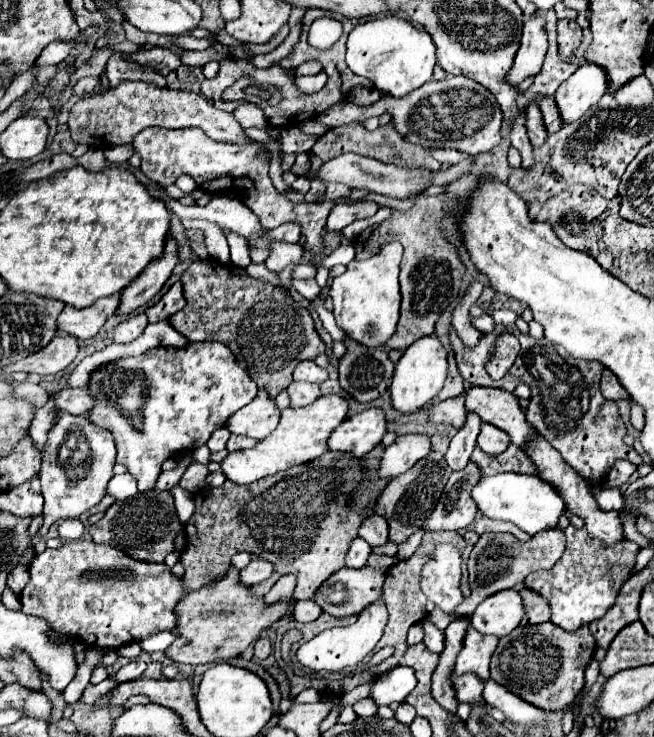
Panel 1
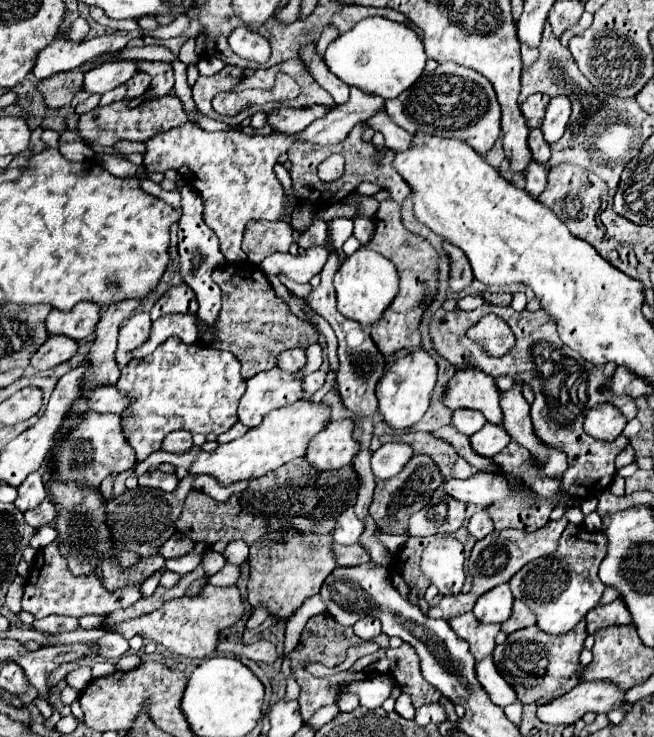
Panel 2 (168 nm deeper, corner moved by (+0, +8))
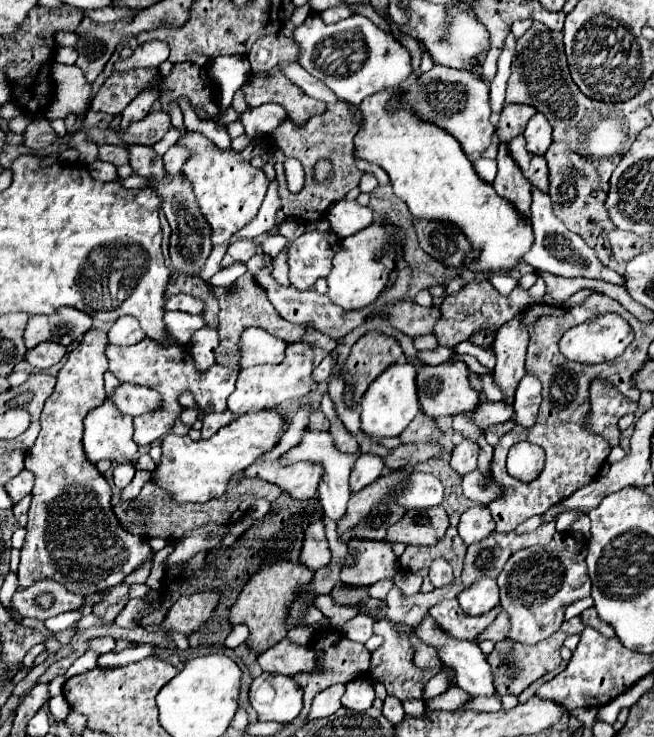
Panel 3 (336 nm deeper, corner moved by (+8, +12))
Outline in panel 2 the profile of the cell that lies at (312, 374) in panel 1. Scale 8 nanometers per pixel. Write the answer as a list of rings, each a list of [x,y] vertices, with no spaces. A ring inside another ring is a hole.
[[[291,348],[287,352],[279,354],[279,368],[285,372],[297,372],[305,366],[305,350],[303,348]]]

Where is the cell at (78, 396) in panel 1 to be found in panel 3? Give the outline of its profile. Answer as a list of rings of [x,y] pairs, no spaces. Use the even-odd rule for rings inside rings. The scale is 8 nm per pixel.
[[[119,384],[109,400],[119,408],[121,414],[129,416],[141,416],[159,406],[159,394],[155,390],[135,384]]]

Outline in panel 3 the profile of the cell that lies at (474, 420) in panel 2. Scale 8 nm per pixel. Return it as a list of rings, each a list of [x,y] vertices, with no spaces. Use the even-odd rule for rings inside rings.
[[[487,400],[485,404],[481,404],[477,410],[469,412],[469,420],[479,426],[481,430],[489,428],[489,426],[495,426],[499,422],[505,422],[505,420],[511,420],[513,418],[513,408],[511,406],[505,406],[503,402],[491,402]]]

